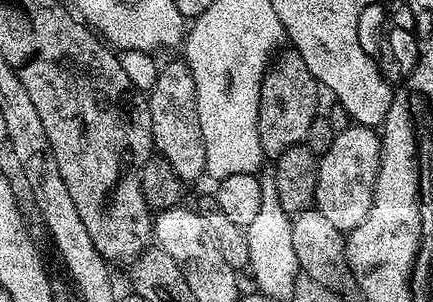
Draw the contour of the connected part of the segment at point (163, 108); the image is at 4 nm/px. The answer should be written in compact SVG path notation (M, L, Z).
M176 58L160 68L152 92L147 93L150 122L152 123L152 142L155 151L174 166L174 174L185 182L205 175L206 146L202 142L202 126L198 122L198 102L194 74L183 58Z

